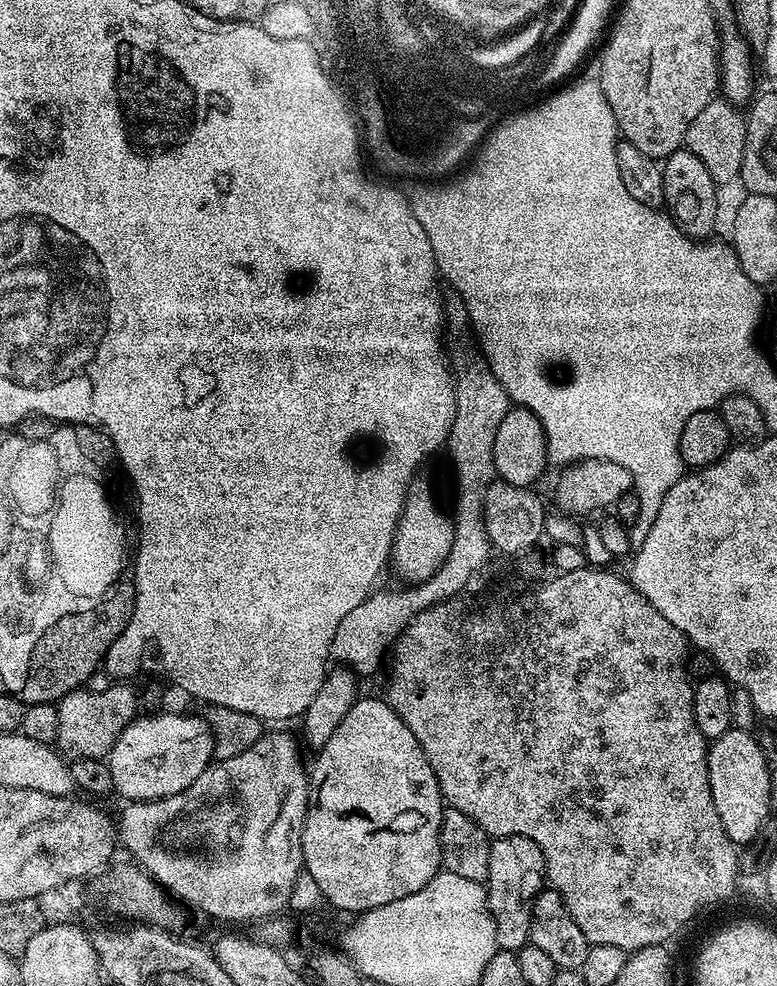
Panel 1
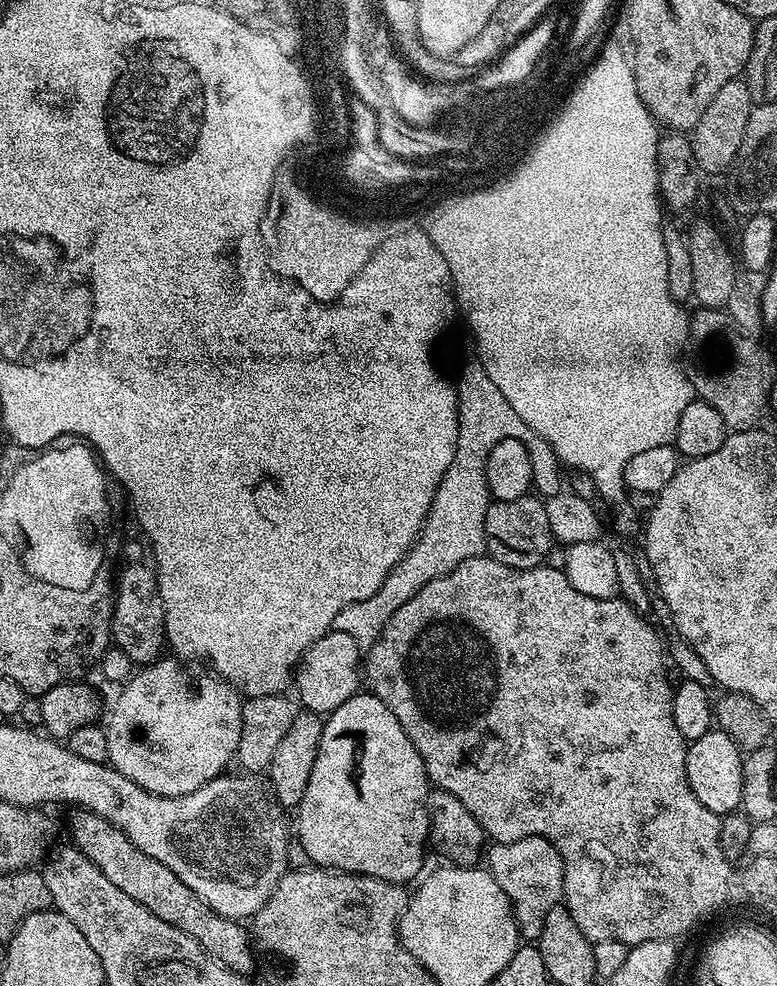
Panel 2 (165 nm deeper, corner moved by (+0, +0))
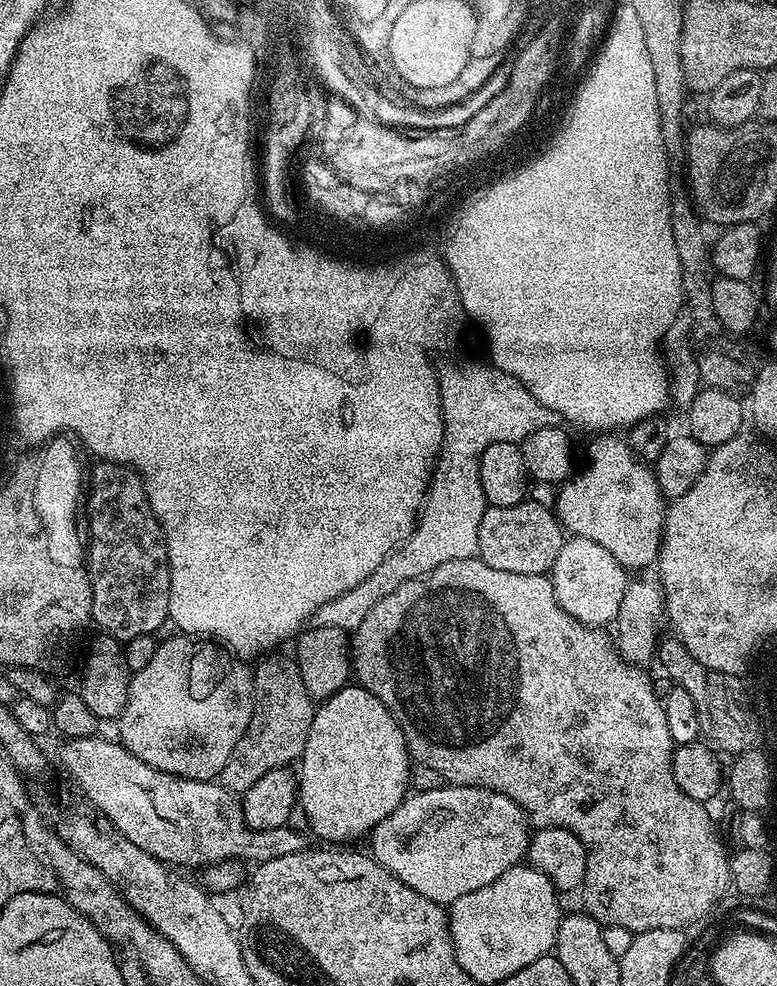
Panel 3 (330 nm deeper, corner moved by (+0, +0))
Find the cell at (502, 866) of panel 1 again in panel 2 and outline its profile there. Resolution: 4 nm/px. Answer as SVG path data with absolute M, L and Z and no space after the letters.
M521 836L505 844L493 843L486 852L486 867L511 902L521 937L528 942L539 941L546 914L564 899L564 860L556 847L541 836Z

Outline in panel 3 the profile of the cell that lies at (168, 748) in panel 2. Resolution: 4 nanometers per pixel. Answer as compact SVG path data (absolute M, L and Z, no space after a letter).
M175 635L169 640L161 639L150 662L131 677L125 708L118 717L118 740L134 758L140 758L146 766L154 766L154 770L187 780L215 781L226 766L226 758L234 754L234 746L238 746L242 734L246 734L246 726L250 726L254 672L244 665L247 663L243 659L211 639Z

